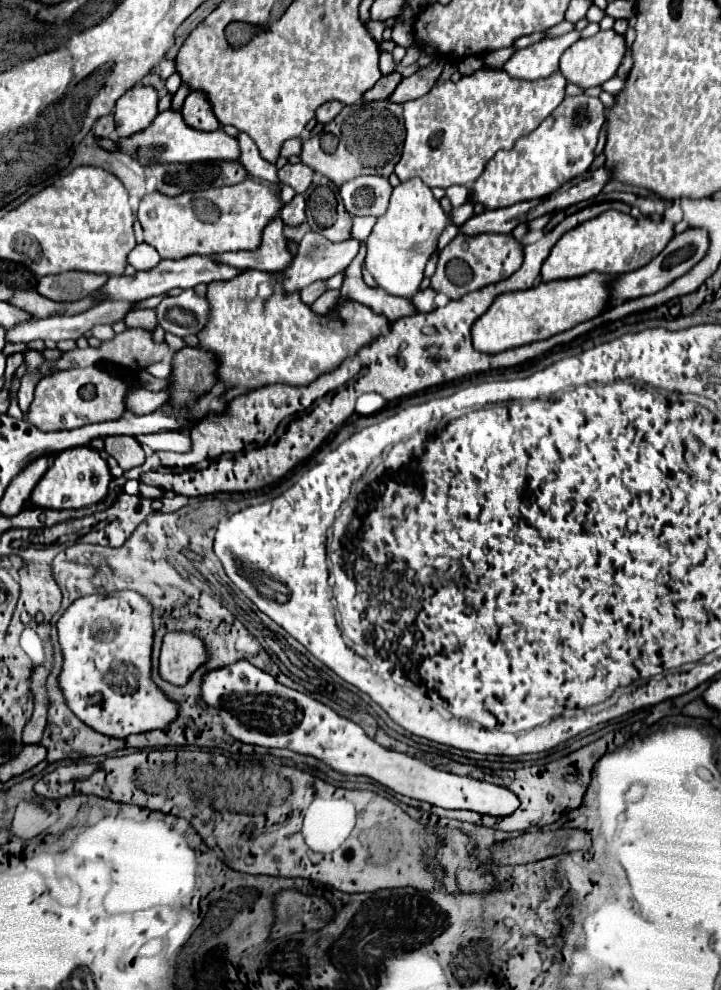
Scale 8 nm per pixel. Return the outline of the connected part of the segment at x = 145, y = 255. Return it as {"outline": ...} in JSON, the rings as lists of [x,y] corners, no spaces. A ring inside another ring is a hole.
{"outline":[[[137,244],[129,254],[129,264],[135,266],[135,270],[153,270],[161,262],[161,256],[157,250],[149,244]]]}

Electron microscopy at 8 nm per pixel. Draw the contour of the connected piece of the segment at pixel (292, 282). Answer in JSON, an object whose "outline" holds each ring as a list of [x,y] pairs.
{"outline":[[[307,232],[303,236],[303,240],[299,242],[299,252],[297,252],[297,258],[293,262],[291,268],[287,268],[279,280],[283,284],[283,294],[289,296],[293,292],[299,292],[303,290],[305,286],[309,286],[311,282],[317,282],[317,280],[327,280],[331,276],[335,276],[337,272],[343,272],[351,260],[355,258],[355,254],[359,252],[359,240],[347,240],[347,242],[327,242],[327,238],[323,238],[323,234],[317,234],[317,232]]]}

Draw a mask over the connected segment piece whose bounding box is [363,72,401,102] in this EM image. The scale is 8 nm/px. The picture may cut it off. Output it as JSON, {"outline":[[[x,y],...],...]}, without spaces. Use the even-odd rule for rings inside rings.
{"outline":[[[393,72],[393,74],[389,74],[389,76],[383,76],[371,90],[369,90],[369,94],[367,96],[363,96],[365,100],[385,100],[385,98],[389,98],[393,92],[395,92],[395,88],[397,88],[397,84],[399,84],[399,72]]]}

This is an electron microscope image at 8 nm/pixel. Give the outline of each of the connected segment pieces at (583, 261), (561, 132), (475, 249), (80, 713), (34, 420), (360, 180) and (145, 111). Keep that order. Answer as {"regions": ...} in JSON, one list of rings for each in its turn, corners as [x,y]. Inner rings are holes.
{"regions":[[[[607,210],[601,216],[587,220],[561,236],[561,240],[553,246],[551,254],[543,262],[541,278],[543,282],[549,282],[561,278],[577,278],[589,272],[625,274],[649,264],[673,236],[675,230],[671,222],[653,222],[651,218],[633,218],[617,210]]],[[[587,94],[565,96],[563,102],[539,124],[539,128],[525,138],[519,138],[511,150],[501,150],[487,162],[483,174],[469,188],[471,202],[483,204],[485,210],[499,210],[517,202],[547,198],[559,190],[563,182],[587,172],[595,158],[593,150],[603,122],[605,108],[599,98]],[[579,110],[585,110],[583,116]]],[[[457,234],[439,254],[437,270],[431,276],[431,288],[443,292],[449,300],[459,300],[469,292],[497,284],[517,272],[523,264],[523,246],[511,234],[481,234],[479,238],[463,238]]],[[[135,590],[89,594],[75,600],[57,622],[59,644],[63,650],[63,670],[59,684],[71,712],[93,730],[111,738],[127,738],[131,734],[167,728],[177,720],[177,704],[151,680],[151,646],[153,646],[153,606]]],[[[95,366],[89,368],[71,368],[59,374],[51,374],[43,378],[35,386],[35,398],[31,402],[27,422],[37,426],[43,432],[53,430],[73,430],[93,422],[105,422],[121,418],[125,412],[125,398],[129,394],[129,384],[123,380],[99,370]]],[[[357,176],[339,186],[339,196],[351,216],[379,216],[387,210],[391,190],[383,176]]],[[[149,86],[127,90],[115,104],[115,132],[119,138],[129,138],[147,126],[157,116],[157,92]]]]}

